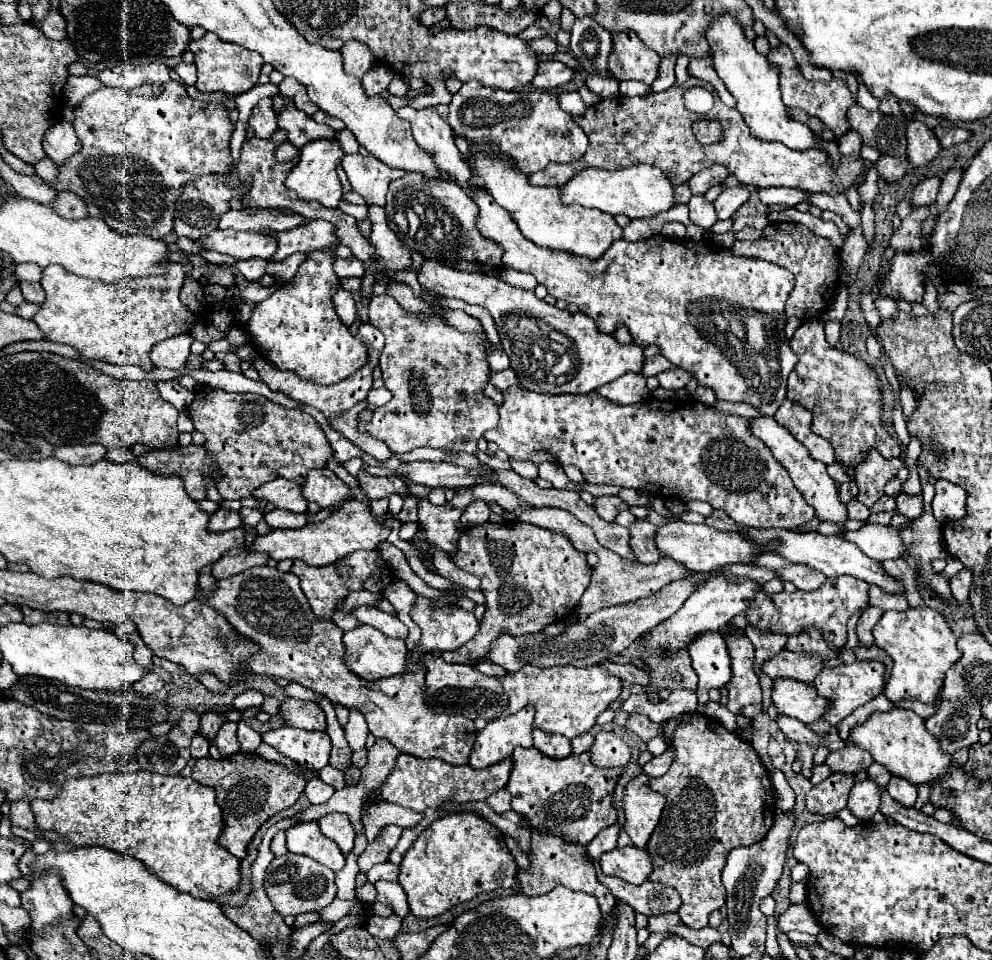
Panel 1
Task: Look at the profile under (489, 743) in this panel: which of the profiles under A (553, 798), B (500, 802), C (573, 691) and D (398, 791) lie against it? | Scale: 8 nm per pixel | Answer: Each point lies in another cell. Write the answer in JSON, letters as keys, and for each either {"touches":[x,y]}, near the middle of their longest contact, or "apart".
{"A":{"touches":[521,747]},"B":"apart","C":{"touches":[519,710]},"D":{"touches":[488,765]}}

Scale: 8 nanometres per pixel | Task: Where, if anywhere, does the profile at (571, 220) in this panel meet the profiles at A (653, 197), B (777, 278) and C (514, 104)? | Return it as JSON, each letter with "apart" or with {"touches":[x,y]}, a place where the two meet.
{"A":{"touches":[582,205]},"B":{"touches":[521,230]},"C":{"touches":[505,159]}}

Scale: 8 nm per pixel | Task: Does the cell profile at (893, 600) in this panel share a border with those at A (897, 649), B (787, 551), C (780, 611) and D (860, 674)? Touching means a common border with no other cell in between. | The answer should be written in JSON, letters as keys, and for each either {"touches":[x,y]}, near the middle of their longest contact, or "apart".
{"A":{"touches":[895,610]},"B":{"touches":[885,589]},"C":{"touches":[868,594]},"D":"apart"}

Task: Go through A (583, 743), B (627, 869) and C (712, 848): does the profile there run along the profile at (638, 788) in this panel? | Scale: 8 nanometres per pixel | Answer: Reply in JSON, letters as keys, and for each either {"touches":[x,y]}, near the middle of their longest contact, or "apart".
{"A":"apart","B":{"touches":[640,847]},"C":{"touches":[662,809]}}

